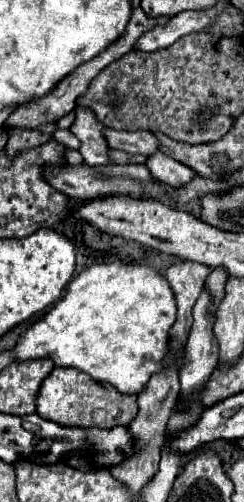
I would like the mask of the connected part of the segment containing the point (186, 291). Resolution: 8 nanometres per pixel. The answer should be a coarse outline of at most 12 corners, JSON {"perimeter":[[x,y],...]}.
{"perimeter":[[190,260],[166,270],[178,302],[172,348],[184,348],[192,306],[212,268]]}

